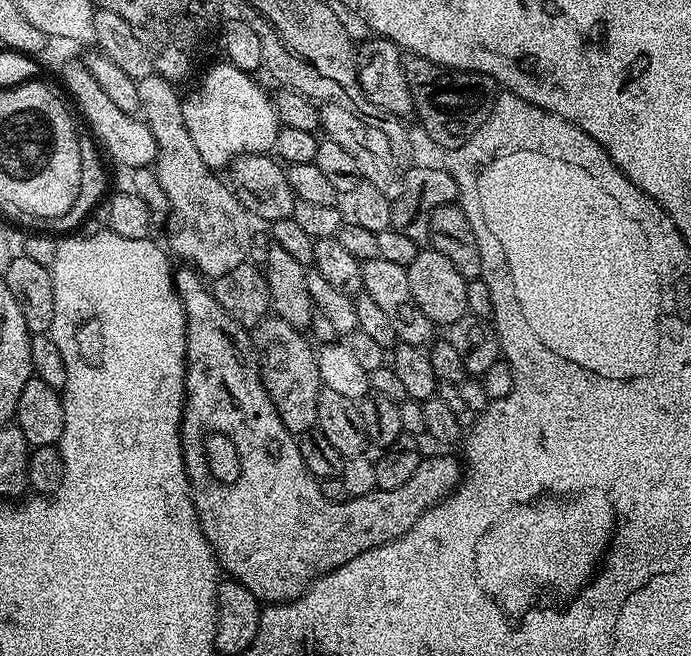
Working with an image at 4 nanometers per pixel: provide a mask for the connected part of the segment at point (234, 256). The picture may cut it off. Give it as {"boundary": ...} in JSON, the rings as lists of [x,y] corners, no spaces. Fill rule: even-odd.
{"boundary":[[[156,73],[137,84],[140,112],[156,144],[156,177],[170,199],[172,213],[166,225],[168,242],[173,252],[184,259],[181,261],[196,267],[202,276],[210,280],[221,277],[249,259],[249,246],[254,235],[253,229],[250,230],[250,214],[243,201],[234,196],[235,191],[206,166],[195,149],[190,132],[186,130],[181,108],[183,101],[175,90],[177,87]]]}

